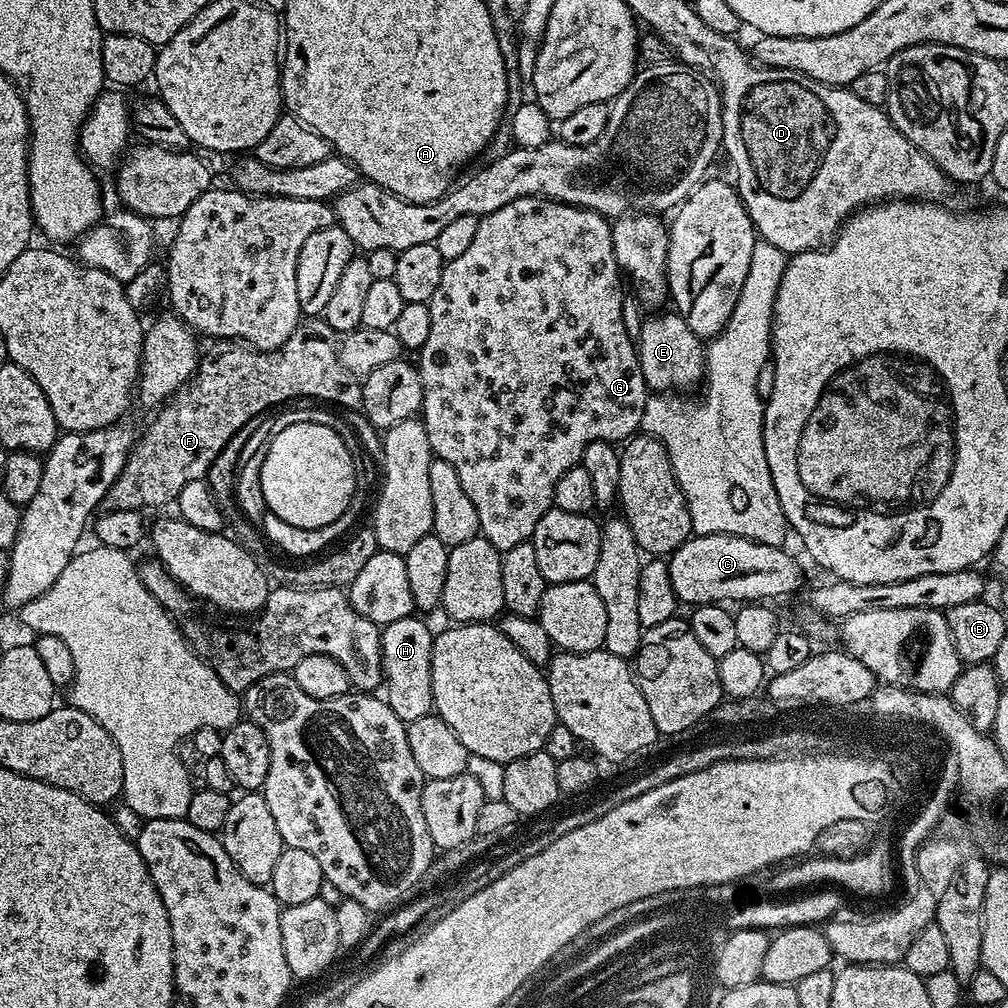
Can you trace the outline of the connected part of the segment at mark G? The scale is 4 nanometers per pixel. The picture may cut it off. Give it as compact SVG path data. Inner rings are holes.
M524 197L494 210L489 216L480 217L474 242L470 242L470 246L459 258L445 263L438 290L434 290L432 299L427 303L430 310L430 338L426 338L426 342L418 349L418 371L424 387L422 423L432 447L433 457L450 462L450 466L454 466L458 482L462 482L462 490L466 490L470 502L474 502L474 510L478 510L480 532L501 553L531 541L534 526L538 526L542 514L546 514L549 508L553 507L554 486L558 486L558 478L562 478L566 470L581 463L581 456L588 444L594 443L595 440L624 442L639 429L650 389L644 382L639 366L637 345L631 335L628 337L628 328L624 325L624 292L620 289L620 276L622 277L622 269L616 265L612 245L612 224L599 212L554 200ZM484 376L528 376L528 394L518 396L514 388L508 390L508 386L504 386L506 392L500 400L500 408L494 408L490 406L490 402L486 402L494 398L490 392L486 392L488 386L484 382L488 380Z

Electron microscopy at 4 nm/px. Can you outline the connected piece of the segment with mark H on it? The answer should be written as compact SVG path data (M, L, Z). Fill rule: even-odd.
M415 615L398 618L398 622L383 625L380 633L380 667L382 696L390 710L405 722L417 720L433 711L432 703L432 641L431 632Z

